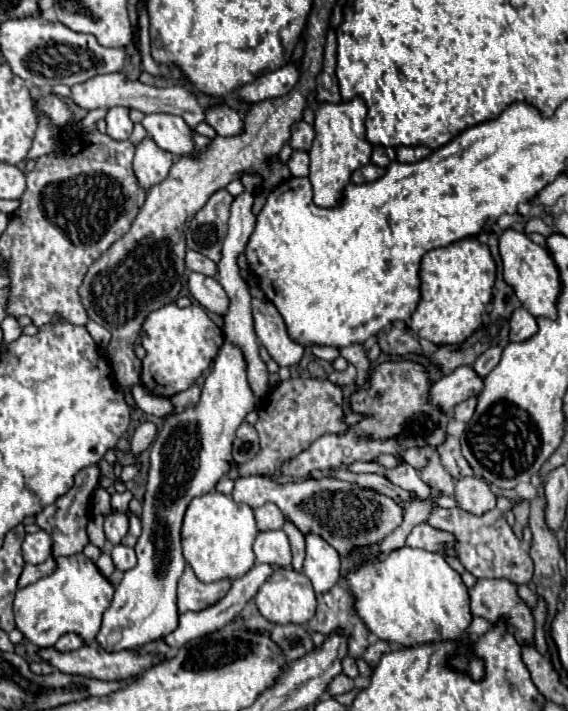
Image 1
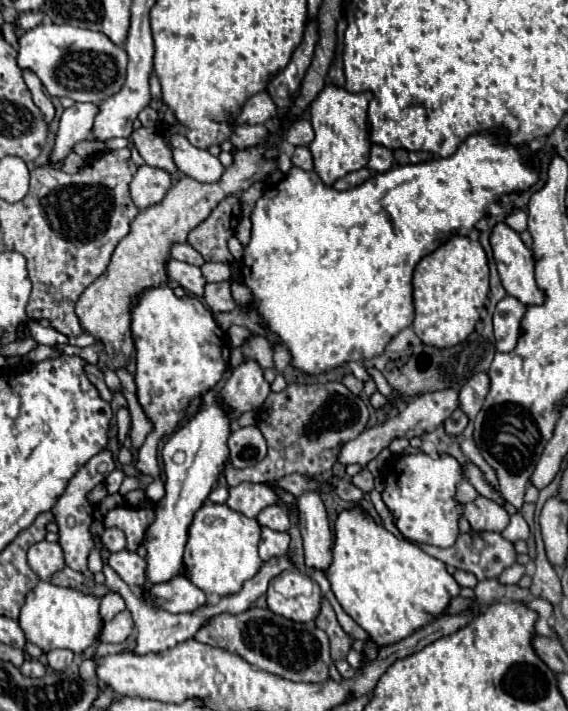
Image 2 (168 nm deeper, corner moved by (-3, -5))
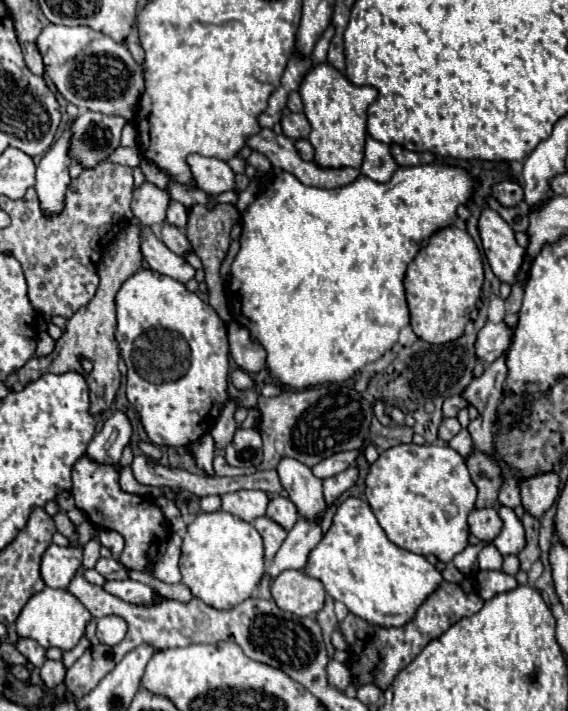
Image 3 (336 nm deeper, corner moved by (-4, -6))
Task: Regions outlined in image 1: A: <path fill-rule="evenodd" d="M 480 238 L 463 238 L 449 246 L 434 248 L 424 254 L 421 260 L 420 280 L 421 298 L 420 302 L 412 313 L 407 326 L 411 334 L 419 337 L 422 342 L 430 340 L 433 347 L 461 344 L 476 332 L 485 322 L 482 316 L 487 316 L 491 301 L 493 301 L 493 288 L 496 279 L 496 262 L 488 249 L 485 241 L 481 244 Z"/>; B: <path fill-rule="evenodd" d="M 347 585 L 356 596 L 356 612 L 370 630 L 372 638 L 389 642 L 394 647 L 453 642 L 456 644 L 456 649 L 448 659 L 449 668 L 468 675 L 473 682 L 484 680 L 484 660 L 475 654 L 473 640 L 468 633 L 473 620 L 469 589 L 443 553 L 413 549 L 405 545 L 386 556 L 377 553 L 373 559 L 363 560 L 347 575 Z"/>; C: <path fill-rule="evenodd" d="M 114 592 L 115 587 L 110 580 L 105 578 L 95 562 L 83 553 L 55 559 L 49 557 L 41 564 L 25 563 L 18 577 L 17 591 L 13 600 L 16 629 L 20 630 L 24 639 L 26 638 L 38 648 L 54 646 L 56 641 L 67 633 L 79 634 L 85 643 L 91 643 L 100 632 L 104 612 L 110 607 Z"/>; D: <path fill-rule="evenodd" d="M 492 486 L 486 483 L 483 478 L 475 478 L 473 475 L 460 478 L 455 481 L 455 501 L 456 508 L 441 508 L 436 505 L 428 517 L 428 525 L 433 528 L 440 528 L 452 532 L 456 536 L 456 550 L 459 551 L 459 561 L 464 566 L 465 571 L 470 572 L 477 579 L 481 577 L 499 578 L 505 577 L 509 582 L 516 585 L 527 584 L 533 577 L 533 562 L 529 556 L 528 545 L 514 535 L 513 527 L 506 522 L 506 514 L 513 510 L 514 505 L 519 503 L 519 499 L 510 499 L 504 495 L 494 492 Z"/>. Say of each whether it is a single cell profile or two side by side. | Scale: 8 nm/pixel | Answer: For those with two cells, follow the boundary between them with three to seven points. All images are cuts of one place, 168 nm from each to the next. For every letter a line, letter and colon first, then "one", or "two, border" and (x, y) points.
A: one
B: one
C: two, border (55, 559), (55, 566), (52, 571), (17, 589)
D: two, border (497, 494), (495, 505), (480, 514), (471, 513), (456, 505)

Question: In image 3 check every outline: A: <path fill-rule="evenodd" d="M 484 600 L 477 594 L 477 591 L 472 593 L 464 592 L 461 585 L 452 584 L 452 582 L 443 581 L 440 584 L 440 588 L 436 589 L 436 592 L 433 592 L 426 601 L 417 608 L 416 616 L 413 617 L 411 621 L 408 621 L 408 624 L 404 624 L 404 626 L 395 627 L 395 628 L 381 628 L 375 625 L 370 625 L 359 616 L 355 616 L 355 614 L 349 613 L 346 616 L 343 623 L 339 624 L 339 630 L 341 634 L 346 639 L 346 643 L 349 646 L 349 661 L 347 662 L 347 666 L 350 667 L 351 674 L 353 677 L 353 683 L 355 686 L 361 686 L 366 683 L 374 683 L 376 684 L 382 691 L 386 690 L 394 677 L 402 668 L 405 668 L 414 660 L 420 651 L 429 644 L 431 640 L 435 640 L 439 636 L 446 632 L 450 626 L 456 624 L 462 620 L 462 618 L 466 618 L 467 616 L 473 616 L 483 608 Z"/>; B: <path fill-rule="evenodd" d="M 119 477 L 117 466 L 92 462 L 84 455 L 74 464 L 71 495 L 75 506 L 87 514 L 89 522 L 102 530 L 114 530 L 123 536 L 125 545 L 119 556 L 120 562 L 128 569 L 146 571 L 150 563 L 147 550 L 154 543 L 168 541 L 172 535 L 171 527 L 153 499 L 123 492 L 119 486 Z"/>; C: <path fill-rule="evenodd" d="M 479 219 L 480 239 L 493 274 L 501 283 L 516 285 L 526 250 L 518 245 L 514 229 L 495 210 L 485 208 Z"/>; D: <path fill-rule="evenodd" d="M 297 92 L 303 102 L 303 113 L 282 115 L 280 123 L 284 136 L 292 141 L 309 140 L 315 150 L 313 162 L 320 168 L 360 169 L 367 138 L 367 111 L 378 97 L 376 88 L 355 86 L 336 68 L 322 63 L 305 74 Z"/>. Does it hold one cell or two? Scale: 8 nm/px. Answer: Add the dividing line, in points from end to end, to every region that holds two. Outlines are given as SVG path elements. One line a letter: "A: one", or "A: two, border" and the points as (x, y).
A: one
B: one
C: one
D: two, border (303, 113), (310, 124), (307, 138)

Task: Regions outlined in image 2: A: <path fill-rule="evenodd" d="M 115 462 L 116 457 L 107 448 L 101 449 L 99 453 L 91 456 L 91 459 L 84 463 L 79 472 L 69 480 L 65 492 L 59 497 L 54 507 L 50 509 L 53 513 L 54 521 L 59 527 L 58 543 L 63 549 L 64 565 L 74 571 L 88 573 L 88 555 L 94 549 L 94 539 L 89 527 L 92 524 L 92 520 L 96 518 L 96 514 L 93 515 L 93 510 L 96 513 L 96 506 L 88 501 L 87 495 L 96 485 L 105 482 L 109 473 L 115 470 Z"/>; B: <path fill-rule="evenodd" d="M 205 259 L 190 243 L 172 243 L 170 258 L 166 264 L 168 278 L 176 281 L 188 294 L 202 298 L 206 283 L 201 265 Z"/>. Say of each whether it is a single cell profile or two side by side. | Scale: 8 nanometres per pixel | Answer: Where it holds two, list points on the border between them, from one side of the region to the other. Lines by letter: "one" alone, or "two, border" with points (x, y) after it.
A: one
B: two, border (170, 257), (172, 256), (200, 267)

